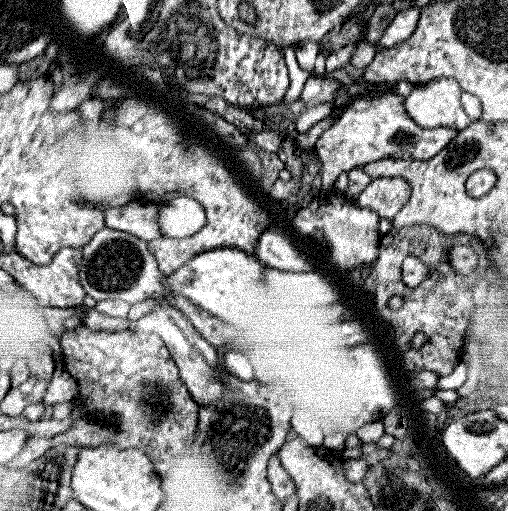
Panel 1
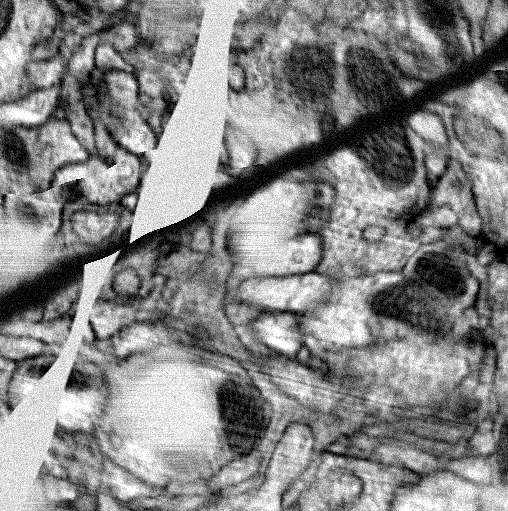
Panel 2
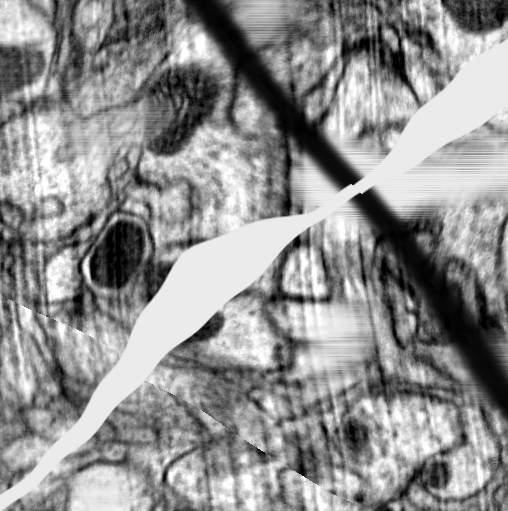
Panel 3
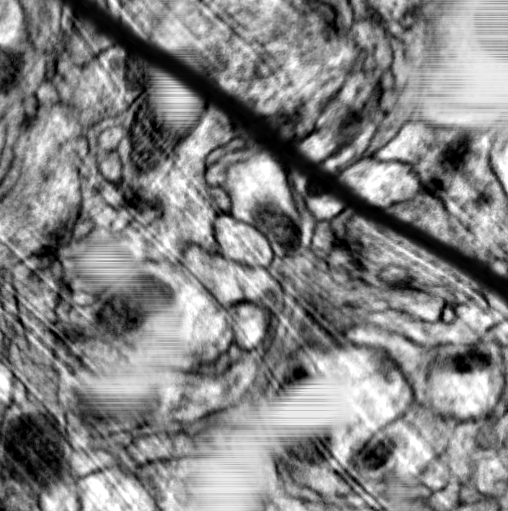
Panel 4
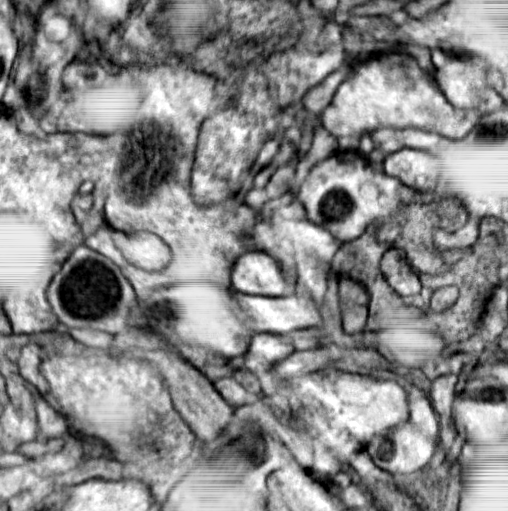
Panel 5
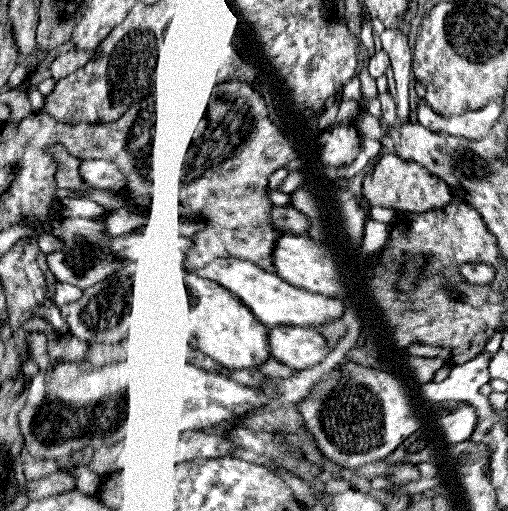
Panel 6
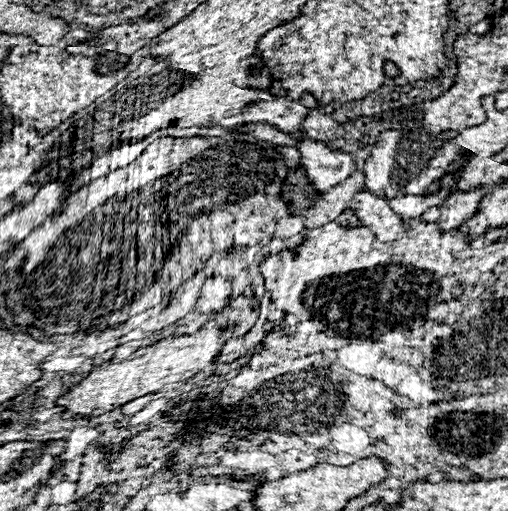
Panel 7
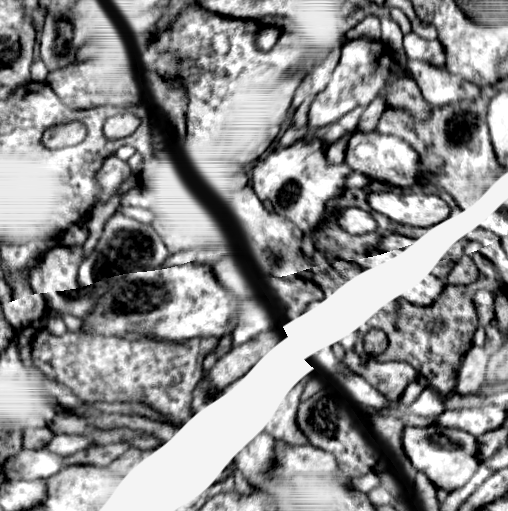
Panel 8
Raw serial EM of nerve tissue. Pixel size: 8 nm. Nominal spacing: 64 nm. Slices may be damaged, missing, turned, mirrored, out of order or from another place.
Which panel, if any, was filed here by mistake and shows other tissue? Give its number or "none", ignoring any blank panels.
7

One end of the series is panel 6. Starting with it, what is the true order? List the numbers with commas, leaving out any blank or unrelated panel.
6, 4, 2, 8, 3, 5, 1

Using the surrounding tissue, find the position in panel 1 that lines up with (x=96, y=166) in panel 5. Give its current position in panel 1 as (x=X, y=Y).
(x=134, y=138)

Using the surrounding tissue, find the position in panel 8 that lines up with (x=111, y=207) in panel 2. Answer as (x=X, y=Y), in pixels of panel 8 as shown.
(x=382, y=189)

